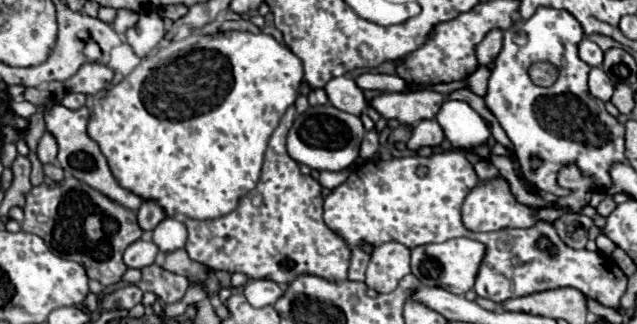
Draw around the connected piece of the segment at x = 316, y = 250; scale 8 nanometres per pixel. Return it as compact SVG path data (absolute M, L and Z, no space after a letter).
M294 106L286 110L282 116L278 128L270 136L268 150L264 156L262 176L258 186L248 192L238 208L226 216L220 216L216 220L184 220L188 228L188 242L186 252L192 260L206 264L212 270L226 270L230 274L244 272L248 278L268 278L280 284L288 284L294 280L294 276L300 276L302 272L310 272L316 276L322 276L326 280L346 280L346 264L350 262L350 248L322 224L322 194L320 184L312 176L302 176L298 170L298 164L286 156L286 132L290 130L290 124L294 122Z

